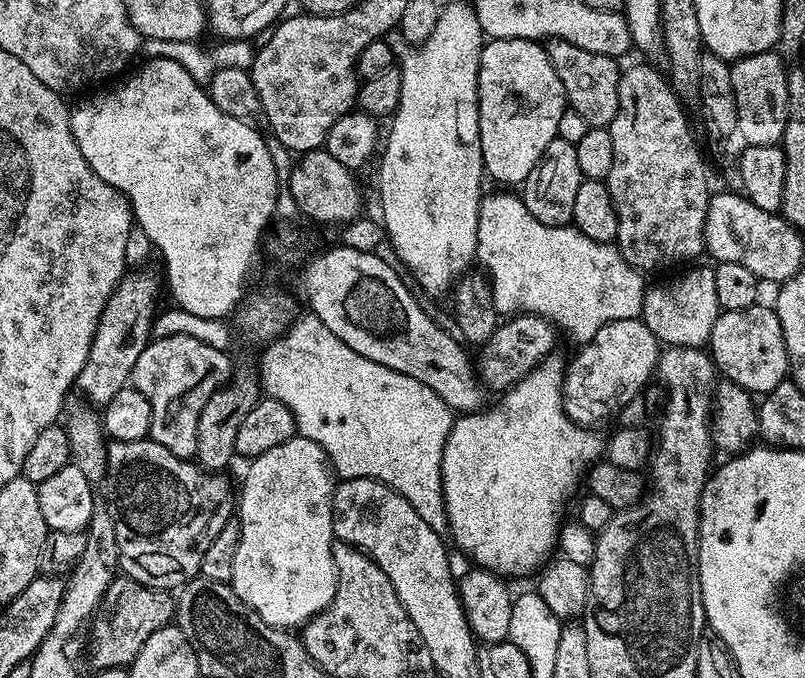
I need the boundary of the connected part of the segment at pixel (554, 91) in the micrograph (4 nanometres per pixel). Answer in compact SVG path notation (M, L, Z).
M495 38L479 49L478 98L480 99L480 145L484 170L489 177L504 184L523 185L528 175L536 169L544 151L557 139L558 122L566 107L562 82L550 62L545 45L535 40Z

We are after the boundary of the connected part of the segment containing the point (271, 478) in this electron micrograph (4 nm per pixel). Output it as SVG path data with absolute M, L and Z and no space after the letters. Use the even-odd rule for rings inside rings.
M305 434L266 450L251 461L240 488L240 520L230 586L247 608L272 628L296 630L308 623L334 598L336 571L332 561L332 489L328 456Z

